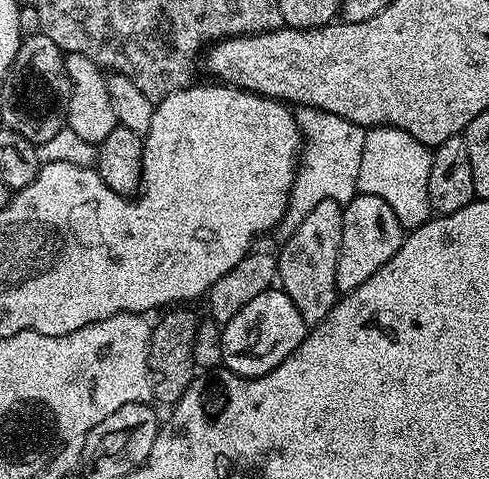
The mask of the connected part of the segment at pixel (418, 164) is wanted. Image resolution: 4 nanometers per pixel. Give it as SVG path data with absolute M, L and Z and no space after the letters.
M375 126L364 138L364 154L360 154L358 192L376 194L392 206L392 214L402 223L403 229L413 230L431 219L428 202L428 170L432 170L432 152L412 134L402 128Z

